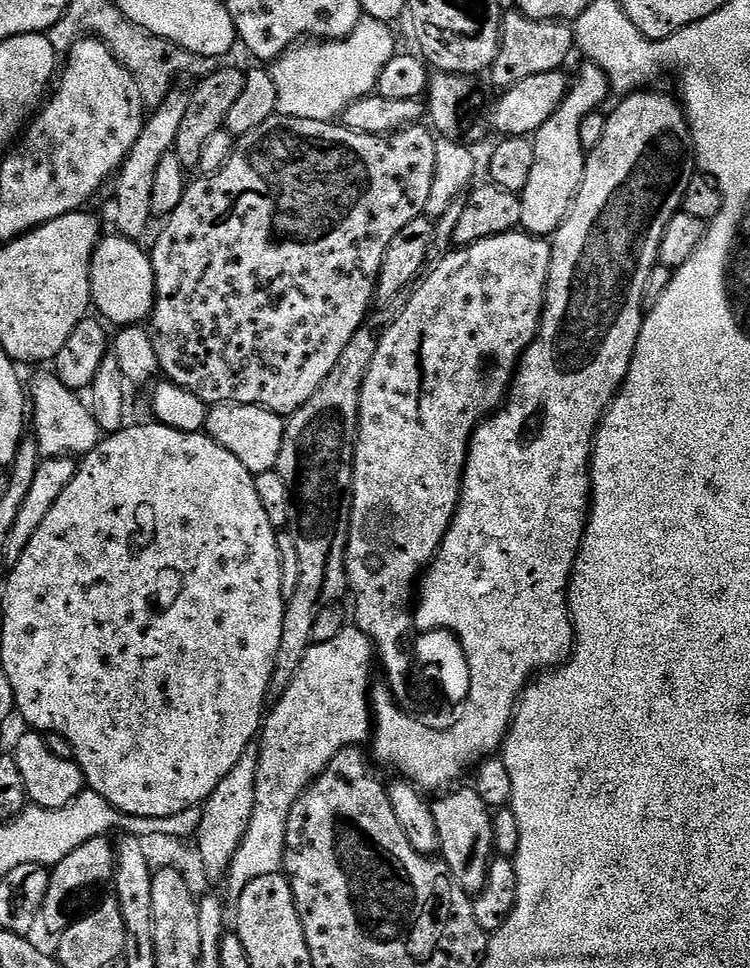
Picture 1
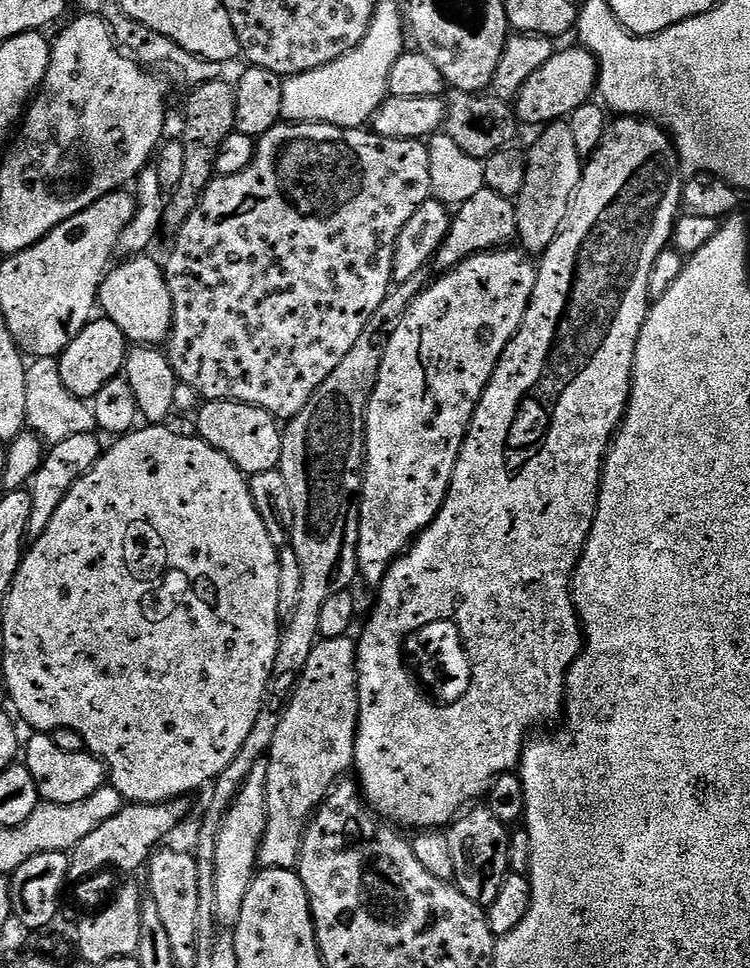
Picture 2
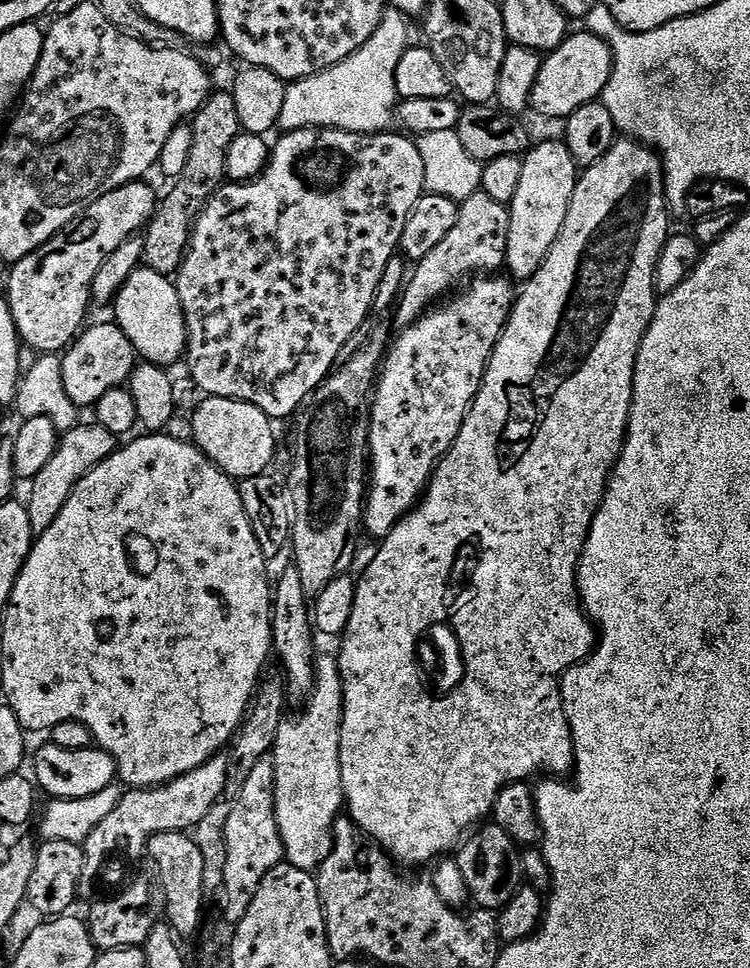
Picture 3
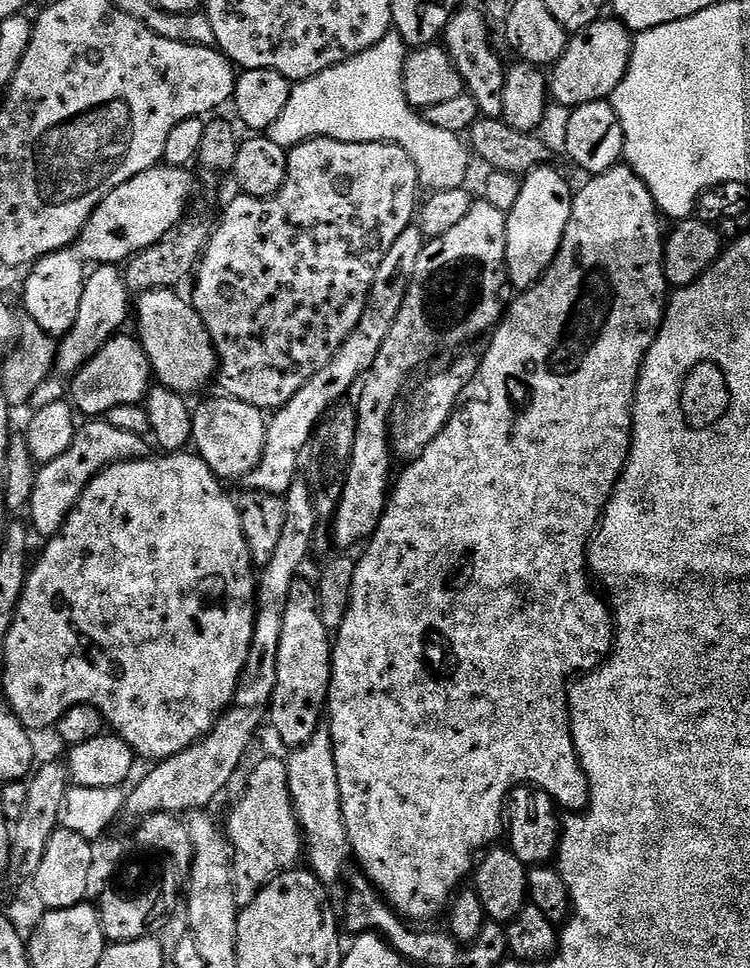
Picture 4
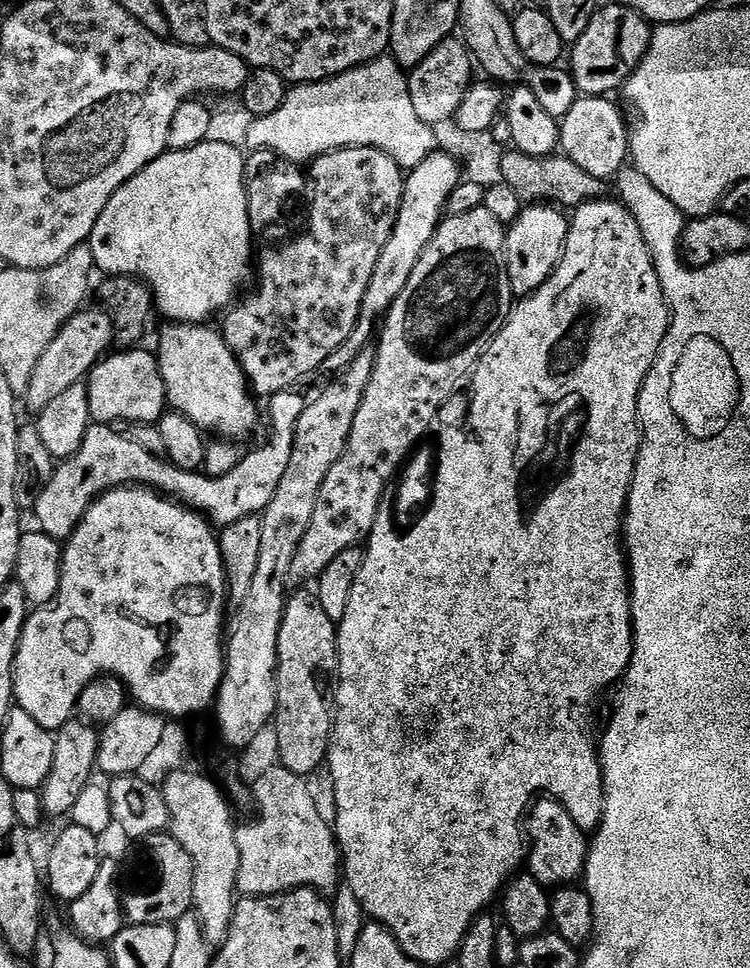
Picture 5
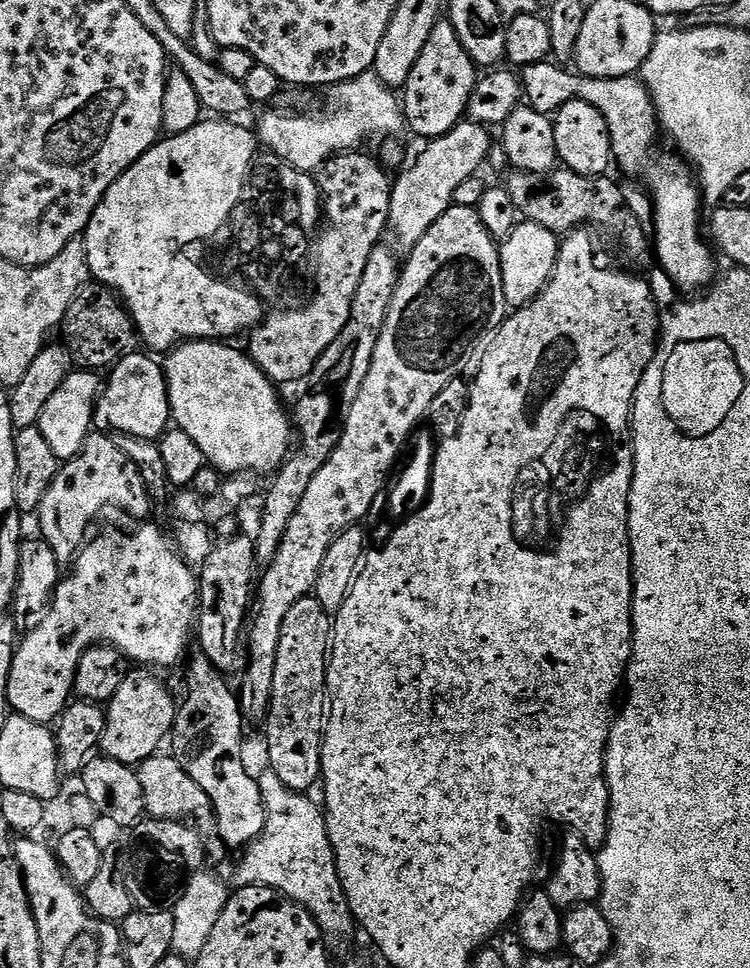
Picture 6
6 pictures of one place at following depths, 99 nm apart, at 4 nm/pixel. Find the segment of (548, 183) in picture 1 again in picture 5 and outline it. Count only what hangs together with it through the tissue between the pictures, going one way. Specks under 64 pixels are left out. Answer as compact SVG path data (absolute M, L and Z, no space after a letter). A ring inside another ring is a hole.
M536 202L525 207L511 221L504 237L502 257L502 268L506 273L506 284L509 289L528 288L536 292L547 282L556 268L556 263L560 261L560 252L564 248L564 236L568 232L568 220L563 214L565 215L559 207Z

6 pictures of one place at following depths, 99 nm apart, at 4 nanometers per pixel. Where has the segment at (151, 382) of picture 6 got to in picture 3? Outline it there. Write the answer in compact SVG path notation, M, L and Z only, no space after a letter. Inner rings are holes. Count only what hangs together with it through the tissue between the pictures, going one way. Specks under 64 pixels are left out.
M114 322L85 327L62 356L62 380L71 402L80 410L91 409L109 390L122 388L132 379L138 357L130 338Z

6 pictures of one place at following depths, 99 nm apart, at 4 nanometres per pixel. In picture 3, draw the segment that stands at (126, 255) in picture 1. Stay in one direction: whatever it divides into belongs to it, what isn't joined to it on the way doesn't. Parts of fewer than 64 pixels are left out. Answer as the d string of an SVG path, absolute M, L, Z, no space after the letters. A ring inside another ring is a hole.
M145 266L138 267L116 293L115 308L114 323L124 331L126 338L130 338L137 357L161 366L173 366L179 362L180 355L188 348L190 320L184 315L175 283L167 275Z

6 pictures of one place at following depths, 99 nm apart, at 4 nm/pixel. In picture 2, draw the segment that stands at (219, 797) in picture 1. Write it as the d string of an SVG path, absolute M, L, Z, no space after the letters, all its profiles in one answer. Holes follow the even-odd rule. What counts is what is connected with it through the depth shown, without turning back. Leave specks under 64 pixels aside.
M264 762L256 764L250 770L250 774L240 785L217 836L217 854L214 856L217 874L214 876L214 881L215 901L218 902L217 918L221 929L235 929L242 914L242 902L246 898L246 890L250 890L252 877L258 871L260 844L268 825L267 773L268 765Z

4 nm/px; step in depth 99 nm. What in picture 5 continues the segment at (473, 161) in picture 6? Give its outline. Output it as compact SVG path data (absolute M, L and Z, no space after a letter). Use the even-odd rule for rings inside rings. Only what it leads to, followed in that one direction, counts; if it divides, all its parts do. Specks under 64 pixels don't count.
M435 151L429 153L426 159L418 162L406 175L403 184L403 190L400 194L398 207L394 210L394 217L391 221L389 230L385 235L384 243L381 244L378 262L375 264L375 269L372 272L371 280L368 283L368 289L364 295L364 301L360 307L360 314L356 318L356 325L352 327L352 333L349 334L347 340L336 349L328 358L327 367L332 370L343 369L351 360L354 359L357 352L365 347L364 344L368 339L373 339L374 333L378 328L378 321L387 316L388 307L392 305L398 298L398 294L402 294L402 290L409 281L410 274L413 273L413 268L418 262L418 258L422 254L422 250L430 242L430 238L436 233L436 228L440 225L442 213L440 210L445 208L449 195L453 189L462 180L462 168L458 163L457 158L445 151Z

